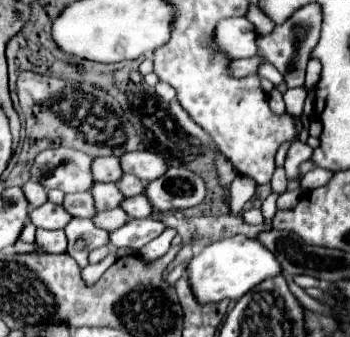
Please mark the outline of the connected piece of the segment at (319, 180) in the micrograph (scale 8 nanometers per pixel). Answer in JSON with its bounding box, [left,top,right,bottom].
[301,167,331,191]

